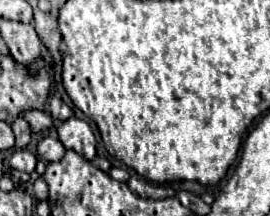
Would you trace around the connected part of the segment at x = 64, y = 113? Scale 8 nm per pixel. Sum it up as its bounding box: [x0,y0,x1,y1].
[49,95,73,123]

